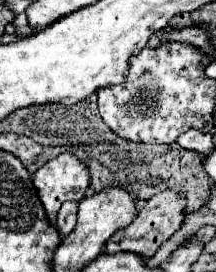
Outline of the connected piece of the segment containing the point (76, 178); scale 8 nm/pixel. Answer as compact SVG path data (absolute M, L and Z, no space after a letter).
M65 152L43 164L33 174L33 184L45 208L47 220L53 224L63 202L79 202L85 198L85 190L89 186L89 172L85 164L81 164L75 156Z

